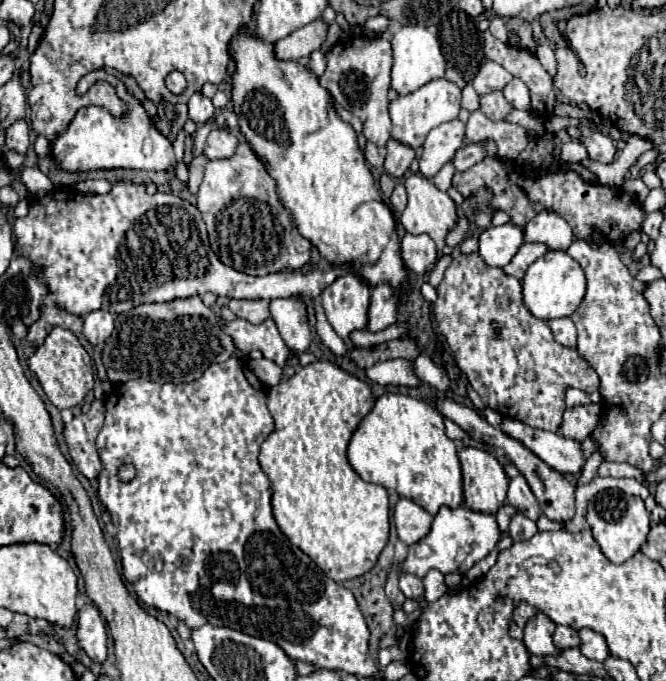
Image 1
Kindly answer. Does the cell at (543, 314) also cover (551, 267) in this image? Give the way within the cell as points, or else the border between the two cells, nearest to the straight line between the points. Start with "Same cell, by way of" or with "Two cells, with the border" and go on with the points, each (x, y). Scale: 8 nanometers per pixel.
Same cell, by way of (545, 291)

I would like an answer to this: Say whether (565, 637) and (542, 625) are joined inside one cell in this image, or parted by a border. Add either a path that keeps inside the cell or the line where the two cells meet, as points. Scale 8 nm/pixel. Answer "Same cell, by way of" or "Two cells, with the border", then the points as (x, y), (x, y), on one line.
Two cells, with the border (557, 625), (553, 635), (554, 644), (558, 648), (560, 648), (560, 650), (563, 651)

